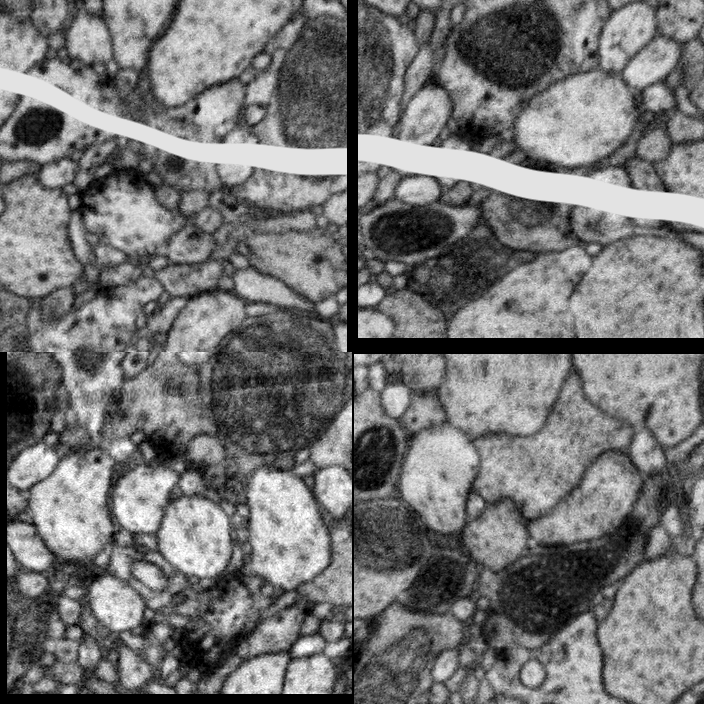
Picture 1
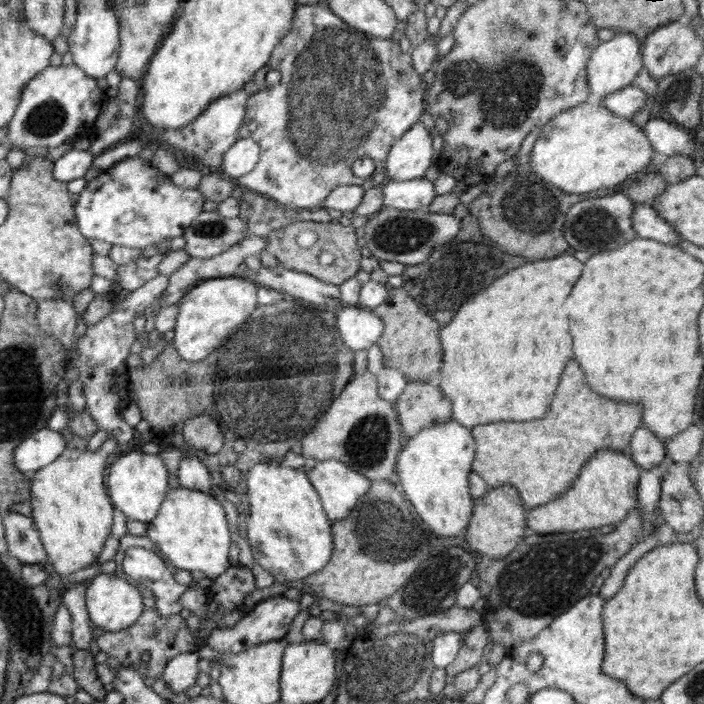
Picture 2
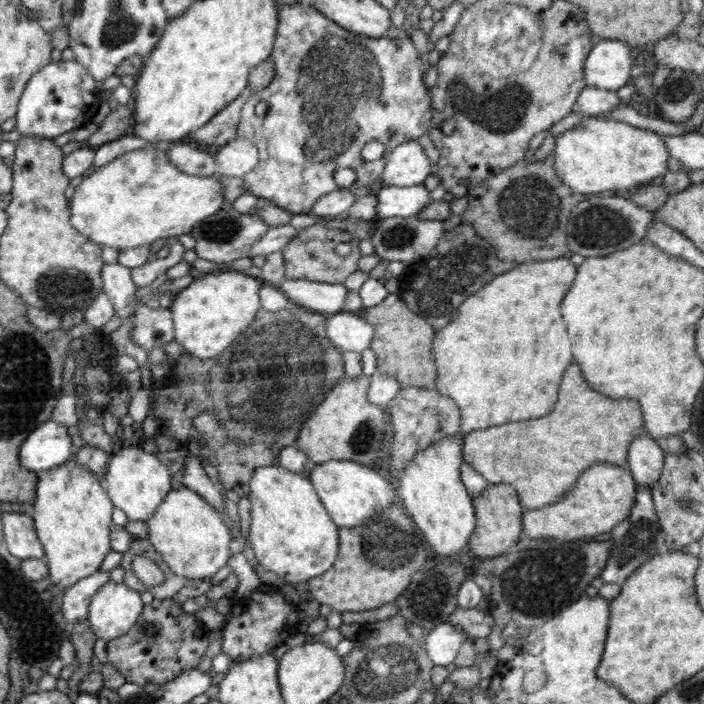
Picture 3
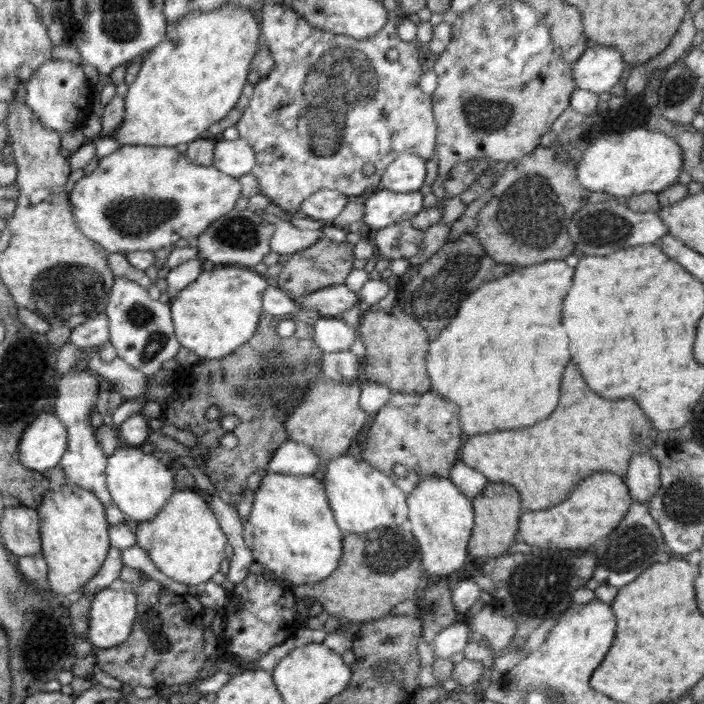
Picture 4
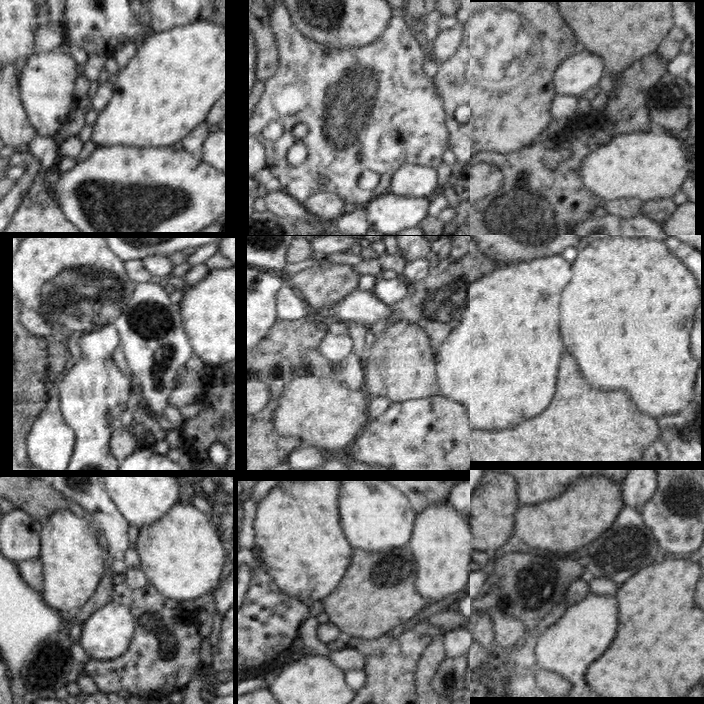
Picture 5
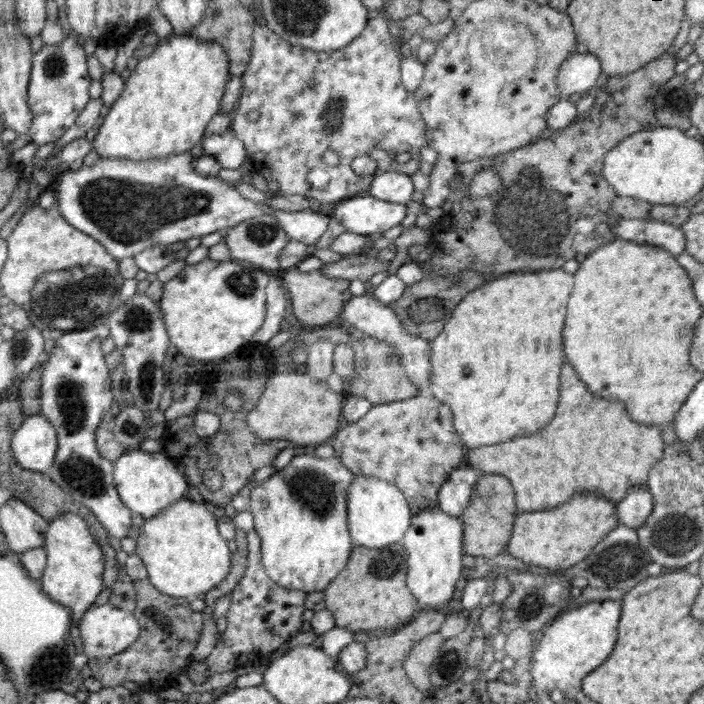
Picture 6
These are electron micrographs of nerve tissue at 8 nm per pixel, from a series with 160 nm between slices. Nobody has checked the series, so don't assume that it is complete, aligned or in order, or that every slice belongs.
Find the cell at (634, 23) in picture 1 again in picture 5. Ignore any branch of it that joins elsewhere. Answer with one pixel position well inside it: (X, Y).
(582, 71)

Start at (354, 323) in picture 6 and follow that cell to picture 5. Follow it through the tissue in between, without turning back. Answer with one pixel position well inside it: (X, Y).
(362, 305)

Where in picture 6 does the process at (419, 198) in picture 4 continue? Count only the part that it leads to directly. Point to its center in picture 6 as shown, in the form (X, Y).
(366, 216)

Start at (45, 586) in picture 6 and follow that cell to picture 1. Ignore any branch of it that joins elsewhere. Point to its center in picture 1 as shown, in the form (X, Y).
(69, 509)

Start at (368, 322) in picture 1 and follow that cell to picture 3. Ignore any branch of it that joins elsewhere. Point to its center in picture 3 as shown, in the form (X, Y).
(349, 331)

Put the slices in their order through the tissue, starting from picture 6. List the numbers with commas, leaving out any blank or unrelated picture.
6, 5, 4, 3, 2, 1

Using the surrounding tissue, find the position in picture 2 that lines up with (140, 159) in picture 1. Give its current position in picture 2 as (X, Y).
(147, 154)

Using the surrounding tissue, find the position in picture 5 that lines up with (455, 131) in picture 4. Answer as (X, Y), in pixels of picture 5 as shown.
(469, 131)

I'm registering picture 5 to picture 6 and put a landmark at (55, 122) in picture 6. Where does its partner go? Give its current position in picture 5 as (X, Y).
(45, 119)

